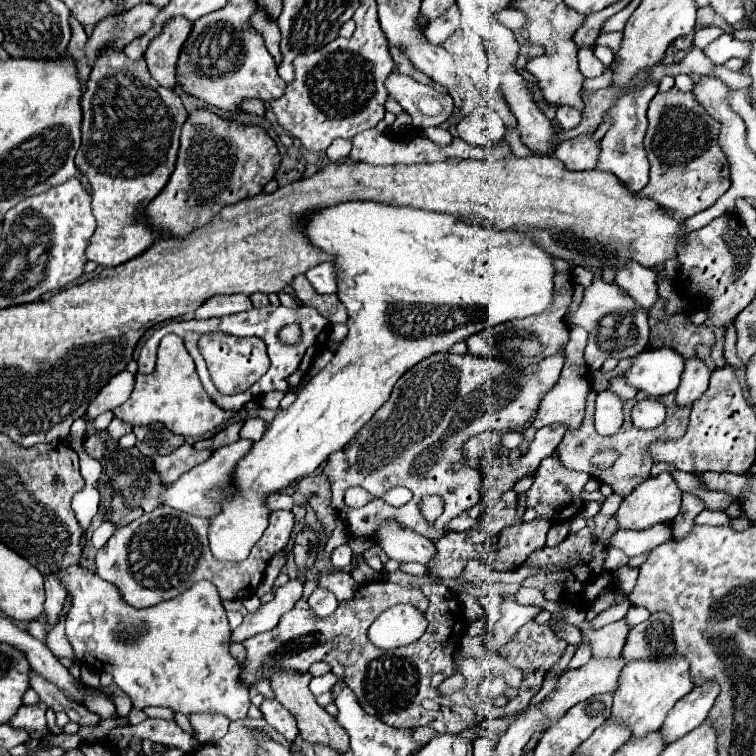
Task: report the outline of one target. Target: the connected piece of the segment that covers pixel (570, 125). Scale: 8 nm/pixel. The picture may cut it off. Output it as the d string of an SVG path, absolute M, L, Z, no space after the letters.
M559 106L557 122L561 124L561 130L573 130L581 122L581 114L571 106Z

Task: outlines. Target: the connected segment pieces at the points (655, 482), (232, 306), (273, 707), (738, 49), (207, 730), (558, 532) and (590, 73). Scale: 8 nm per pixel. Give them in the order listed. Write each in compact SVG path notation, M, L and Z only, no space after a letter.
M663 472L655 478L649 478L647 482L639 484L629 496L623 498L623 502L615 514L617 528L645 530L645 528L651 528L655 524L673 522L673 518L679 514L679 506L681 506L681 490L679 490L677 482L671 478L671 474Z
M245 294L215 296L215 298L209 298L205 304L201 304L195 310L195 318L205 320L205 318L213 318L213 316L227 316L227 314L245 312L251 308L253 308L253 304L251 304L249 296L245 296Z
M265 700L261 704L261 712L271 728L275 728L281 736L287 738L287 742L297 738L297 722L295 718L277 702L277 700Z
M723 34L719 36L715 42L711 42L705 50L705 54L715 62L715 64L723 64L729 58L741 58L741 60L749 60L751 56L751 42L739 42L735 40L731 34Z
M191 714L189 720L191 720L191 724L197 732L197 740L201 744L209 744L209 742L223 738L227 734L227 728L231 722L225 716L213 716L213 714Z
M568 521L555 523L547 534L546 546L554 547L561 543L570 533L570 526Z
M583 47L578 50L578 65L584 78L599 77L604 72L604 65L594 55L590 47Z

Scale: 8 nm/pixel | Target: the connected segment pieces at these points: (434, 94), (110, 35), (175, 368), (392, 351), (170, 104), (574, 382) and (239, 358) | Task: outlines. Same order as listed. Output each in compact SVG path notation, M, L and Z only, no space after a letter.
M391 72L385 80L385 88L393 100L413 118L415 128L429 128L443 124L455 110L455 100L451 94L441 94L435 88L413 80L401 72Z
M141 2L135 8L131 8L125 16L115 16L115 18L105 18L101 20L89 42L87 42L87 58L89 64L93 66L95 54L99 48L103 48L105 44L113 44L113 46L123 46L125 42L129 42L131 38L135 38L137 34L147 32L147 28L153 26L155 18L159 16L161 8L149 2Z
M167 334L161 344L159 344L159 354L157 354L157 372L153 374L137 374L135 376L135 388L133 394L125 404L113 410L117 418L133 424L133 426L143 426L143 424L153 424L161 422L167 428L171 428L175 434L181 436L205 436L217 430L225 420L233 416L233 412L223 412L203 390L195 364L191 356L187 354L183 340L175 334Z
M343 202L339 206L331 206L331 208L325 208L325 210L319 210L319 212L311 214L305 232L307 232L307 236L311 238L313 244L317 244L323 252L335 256L335 264L341 268L341 274L339 274L339 280L337 280L337 284L339 284L337 296L343 302L343 306L347 308L347 314L349 314L347 328L349 328L349 332L347 332L345 340L339 344L333 360L317 376L313 376L307 384L303 384L299 388L297 400L287 410L277 412L277 416L269 422L263 438L259 442L255 442L253 450L237 464L237 470L235 470L235 496L233 496L233 500L223 504L223 510L221 510L219 516L211 518L209 546L211 546L211 552L217 560L235 560L235 562L245 560L249 556L253 544L261 538L261 534L267 528L269 510L263 506L263 500L269 494L291 486L295 480L299 480L307 474L313 474L327 460L327 456L331 452L337 452L347 442L351 442L353 436L371 420L371 416L389 400L389 394L391 394L395 382L409 368L413 368L415 364L419 364L421 360L425 360L425 358L429 358L437 352L447 352L455 342L463 342L463 340L467 340L469 336L473 336L477 332L483 332L483 330L487 330L495 324L503 324L503 322L513 320L513 318L527 318L527 316L533 316L533 314L541 314L541 312L549 310L551 304L553 304L553 276L555 276L553 258L551 258L549 252L545 252L541 246L537 246L529 236L519 234L517 230L493 230L493 228L487 228L487 226L457 222L457 220L453 220L453 216L447 216L447 214L435 214L435 212L417 210L417 208L395 208L395 206L375 204L375 202Z
M113 46L97 54L81 108L83 146L75 164L91 184L93 216L97 220L85 256L99 266L119 266L159 238L137 218L147 202L161 192L175 168L179 130L187 112L175 90L163 88L149 74L145 58L131 60L123 48Z
M565 356L565 366L559 382L543 398L531 426L543 428L555 422L563 422L569 428L579 428L585 412L585 398L591 392L589 370L577 368Z
M213 332L207 336L201 336L199 340L199 352L207 362L209 376L217 390L221 394L239 394L247 390L251 384L255 384L269 368L269 356L267 356L267 344L261 338L249 336L249 338L239 338L223 332Z

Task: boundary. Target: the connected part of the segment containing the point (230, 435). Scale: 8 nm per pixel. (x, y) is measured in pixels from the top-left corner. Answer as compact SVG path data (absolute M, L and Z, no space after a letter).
M233 422L233 424L229 424L227 428L223 428L221 432L217 432L215 436L211 436L211 438L203 438L203 440L199 440L199 442L195 442L195 448L197 450L203 450L203 448L221 448L221 446L225 446L225 444L231 444L231 442L235 442L235 440L239 440L239 430L241 430L241 426L243 426L243 422Z

